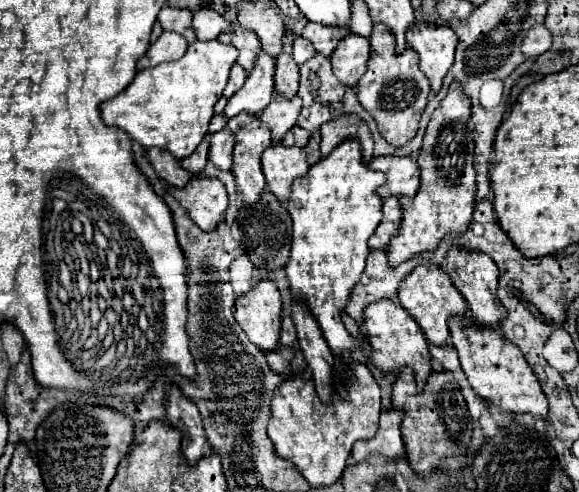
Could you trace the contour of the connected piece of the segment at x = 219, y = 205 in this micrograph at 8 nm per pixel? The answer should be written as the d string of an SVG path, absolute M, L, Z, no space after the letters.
M192 178L184 188L170 186L168 192L184 206L196 226L204 232L212 232L218 226L228 206L226 188L216 178Z

